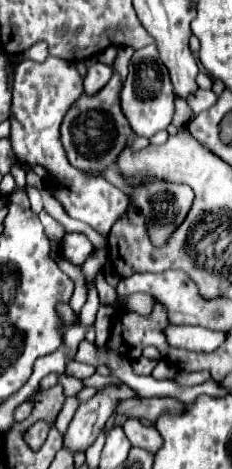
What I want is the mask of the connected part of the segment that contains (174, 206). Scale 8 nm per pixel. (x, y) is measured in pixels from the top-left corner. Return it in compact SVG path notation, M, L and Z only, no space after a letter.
M153 181L145 187L137 187L137 207L145 215L153 245L163 245L183 223L193 197L193 189L187 185Z

